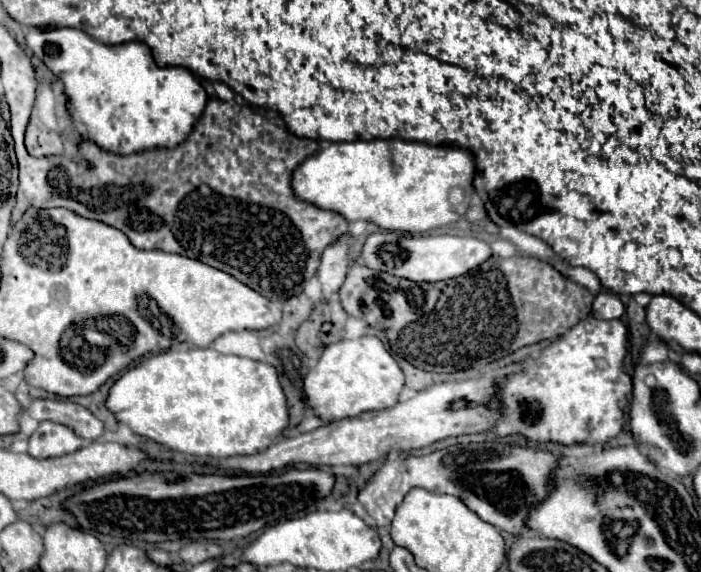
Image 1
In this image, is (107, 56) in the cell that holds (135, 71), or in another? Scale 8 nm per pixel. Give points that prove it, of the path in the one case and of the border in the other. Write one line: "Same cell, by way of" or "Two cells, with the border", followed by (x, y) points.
Same cell, by way of (120, 68)

